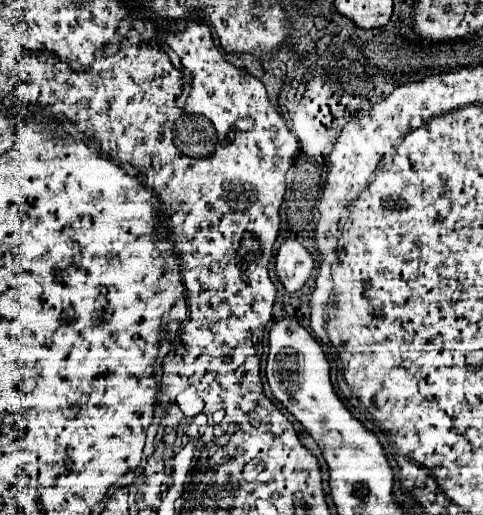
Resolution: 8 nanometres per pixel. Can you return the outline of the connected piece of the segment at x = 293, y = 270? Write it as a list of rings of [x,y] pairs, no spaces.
[[[290,240],[280,246],[276,254],[276,274],[288,292],[300,290],[314,270],[314,258],[300,242]]]

